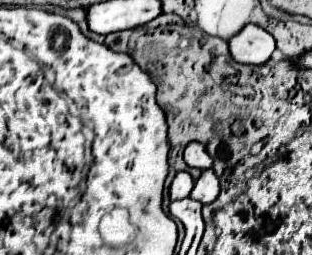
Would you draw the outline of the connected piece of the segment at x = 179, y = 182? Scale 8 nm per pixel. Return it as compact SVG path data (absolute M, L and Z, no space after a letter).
M180 171L176 173L172 185L170 185L170 201L178 201L178 199L186 199L192 191L192 177L186 173L186 171Z

